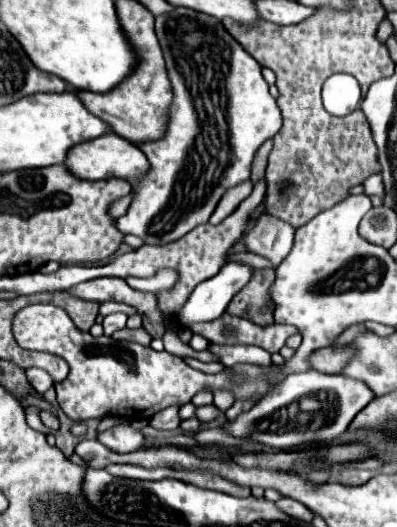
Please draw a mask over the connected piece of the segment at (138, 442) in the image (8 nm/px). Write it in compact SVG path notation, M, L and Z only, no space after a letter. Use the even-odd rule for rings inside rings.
M117 423L115 427L99 433L97 439L115 453L131 453L135 449L141 449L145 443L145 435L129 423Z

